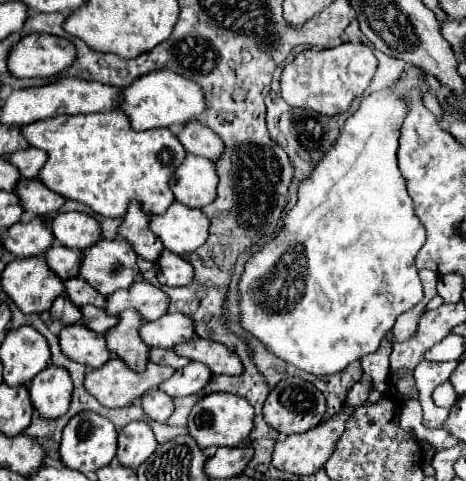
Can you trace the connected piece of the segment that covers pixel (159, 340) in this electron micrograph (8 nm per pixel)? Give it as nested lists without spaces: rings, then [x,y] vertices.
[[[181,312],[165,314],[159,320],[145,322],[139,328],[139,336],[151,348],[173,348],[175,344],[195,338],[193,320]]]

